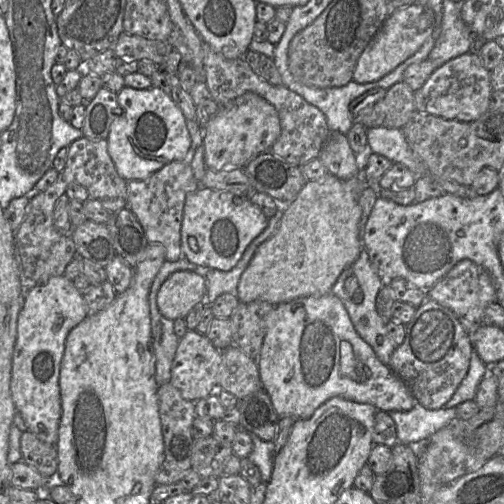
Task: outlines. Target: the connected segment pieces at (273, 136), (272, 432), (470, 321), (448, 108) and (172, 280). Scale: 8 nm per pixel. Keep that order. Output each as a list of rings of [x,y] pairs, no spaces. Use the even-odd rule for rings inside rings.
[[[246,92],[220,106],[205,127],[204,163],[207,169],[244,168],[257,155],[270,151],[281,132],[278,113],[274,106],[254,92]]]
[[[263,387],[239,399],[237,408],[240,411],[240,429],[264,441],[274,441],[280,416]]]
[[[469,259],[459,261],[449,272],[426,291],[426,299],[438,302],[450,309],[464,330],[473,333],[483,324],[485,308],[496,302],[496,290],[488,271]]]
[[[468,52],[444,63],[430,75],[414,93],[415,108],[447,120],[472,122],[489,111],[491,92],[490,71],[484,67],[478,52]]]
[[[191,271],[171,274],[157,293],[157,307],[162,316],[170,320],[185,318],[206,293],[205,280]]]

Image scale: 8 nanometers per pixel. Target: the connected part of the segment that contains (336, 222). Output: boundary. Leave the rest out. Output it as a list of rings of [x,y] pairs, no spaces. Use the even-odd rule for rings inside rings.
[[[362,163],[360,174],[348,181],[340,180],[330,173],[320,180],[308,180],[296,198],[287,204],[276,231],[257,248],[242,273],[236,292],[239,301],[248,303],[262,300],[278,305],[297,298],[331,293],[339,275],[351,267],[363,249],[360,227],[362,210],[358,197],[368,185],[364,179]]]

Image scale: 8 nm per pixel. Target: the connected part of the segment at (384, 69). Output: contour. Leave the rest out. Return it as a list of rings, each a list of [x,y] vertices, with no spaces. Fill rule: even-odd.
[[[413,4],[396,10],[384,21],[360,55],[353,72],[353,81],[364,84],[383,78],[418,51],[436,27],[436,15],[429,7]]]

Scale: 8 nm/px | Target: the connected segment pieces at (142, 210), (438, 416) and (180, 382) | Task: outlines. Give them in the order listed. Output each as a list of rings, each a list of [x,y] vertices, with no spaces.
[[[172,161],[148,177],[127,183],[127,207],[141,224],[148,244],[160,244],[165,250],[165,261],[183,258],[181,250],[181,224],[186,197],[198,190],[200,182],[194,177],[190,164]]]
[[[419,403],[409,411],[390,411],[388,414],[396,424],[398,442],[403,444],[426,440],[457,418],[455,407],[428,410]]]
[[[195,330],[188,331],[179,339],[171,366],[170,384],[188,401],[197,402],[216,394],[218,373],[221,365],[221,350],[215,348],[209,339]]]

